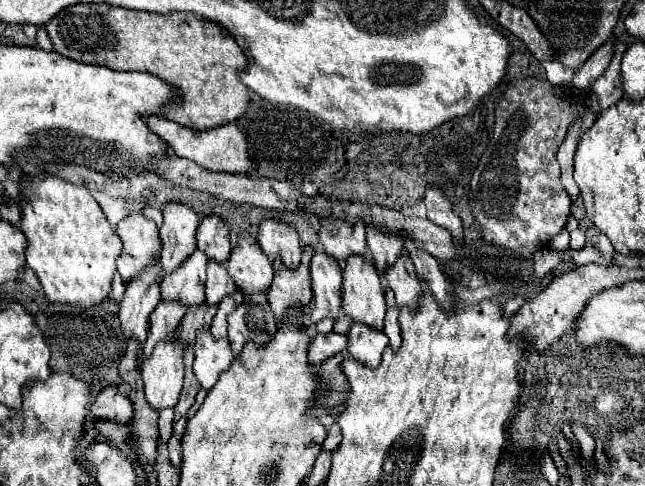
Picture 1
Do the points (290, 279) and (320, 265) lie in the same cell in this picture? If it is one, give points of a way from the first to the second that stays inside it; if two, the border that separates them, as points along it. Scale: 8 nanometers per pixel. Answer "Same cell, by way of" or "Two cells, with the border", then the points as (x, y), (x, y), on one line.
Two cells, with the border (310, 306), (313, 299), (312, 283), (310, 283), (310, 261), (312, 260), (316, 248)

